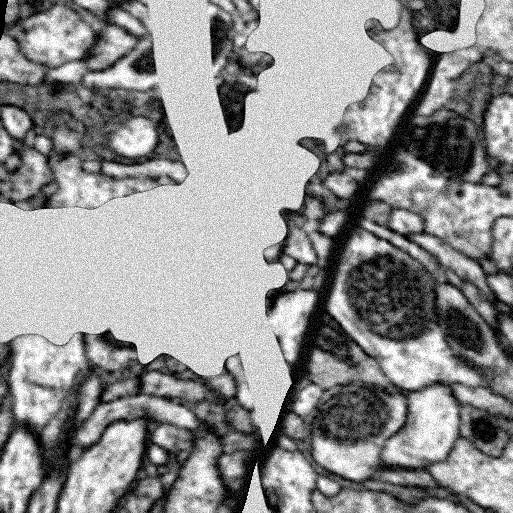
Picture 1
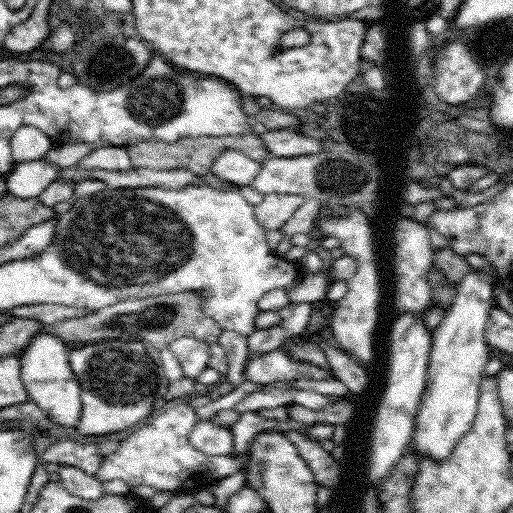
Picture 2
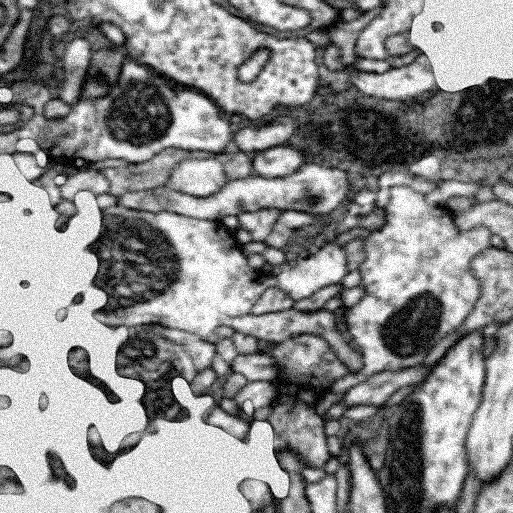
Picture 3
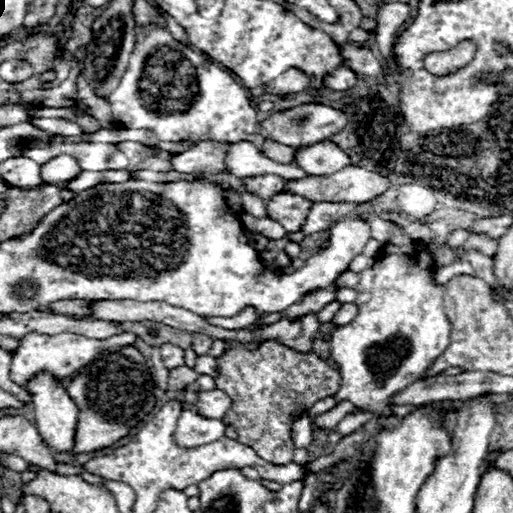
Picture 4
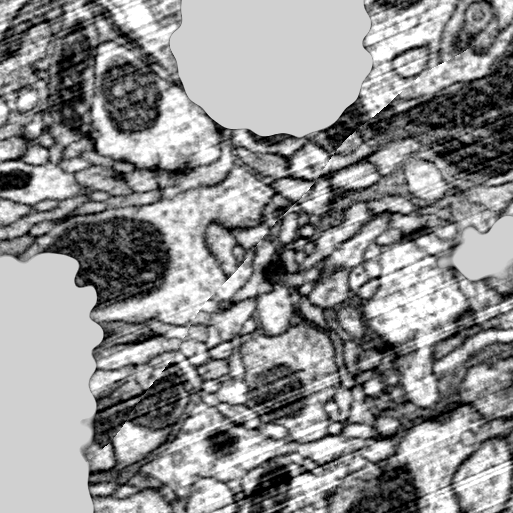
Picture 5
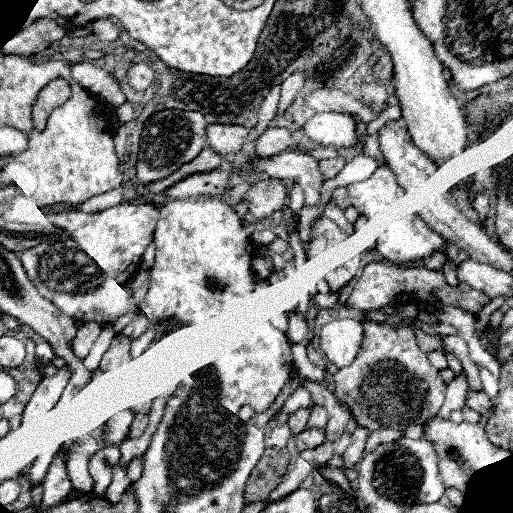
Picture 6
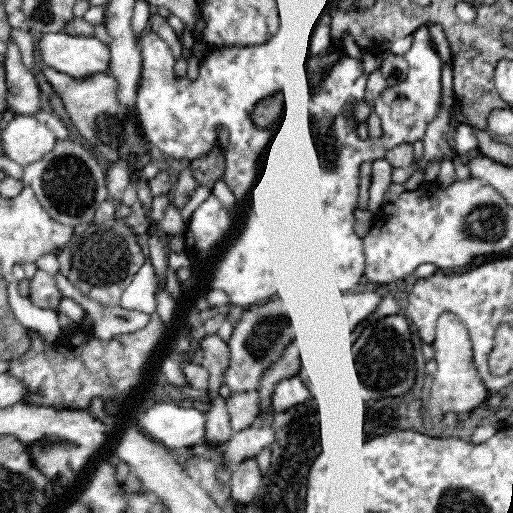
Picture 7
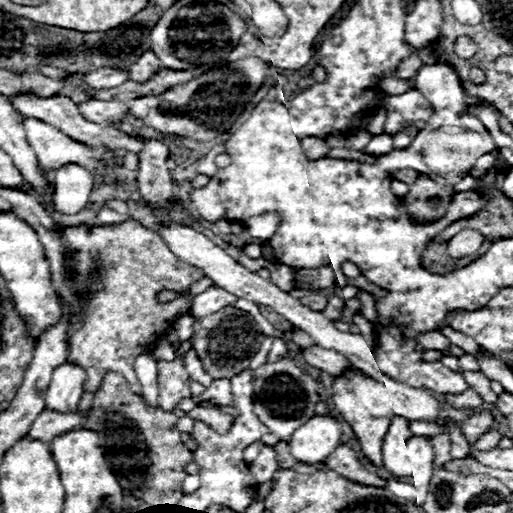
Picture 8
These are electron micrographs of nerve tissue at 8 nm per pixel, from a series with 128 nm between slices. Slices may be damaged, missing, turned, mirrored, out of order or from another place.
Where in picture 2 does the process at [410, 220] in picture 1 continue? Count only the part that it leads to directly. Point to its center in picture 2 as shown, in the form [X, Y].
[106, 158]

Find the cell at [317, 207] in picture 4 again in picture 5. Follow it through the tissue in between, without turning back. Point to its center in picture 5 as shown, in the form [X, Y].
[360, 176]

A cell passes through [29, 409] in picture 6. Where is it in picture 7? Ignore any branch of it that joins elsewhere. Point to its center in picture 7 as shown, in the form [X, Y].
[435, 145]

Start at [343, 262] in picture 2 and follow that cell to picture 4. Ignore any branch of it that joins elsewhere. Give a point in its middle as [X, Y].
[348, 280]

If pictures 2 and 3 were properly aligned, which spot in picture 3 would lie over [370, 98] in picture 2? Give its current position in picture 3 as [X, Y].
[327, 110]

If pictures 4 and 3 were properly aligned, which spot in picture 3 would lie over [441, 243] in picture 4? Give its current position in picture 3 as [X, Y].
[451, 212]

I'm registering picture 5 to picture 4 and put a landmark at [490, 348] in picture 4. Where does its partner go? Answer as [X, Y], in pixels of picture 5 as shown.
[512, 308]

